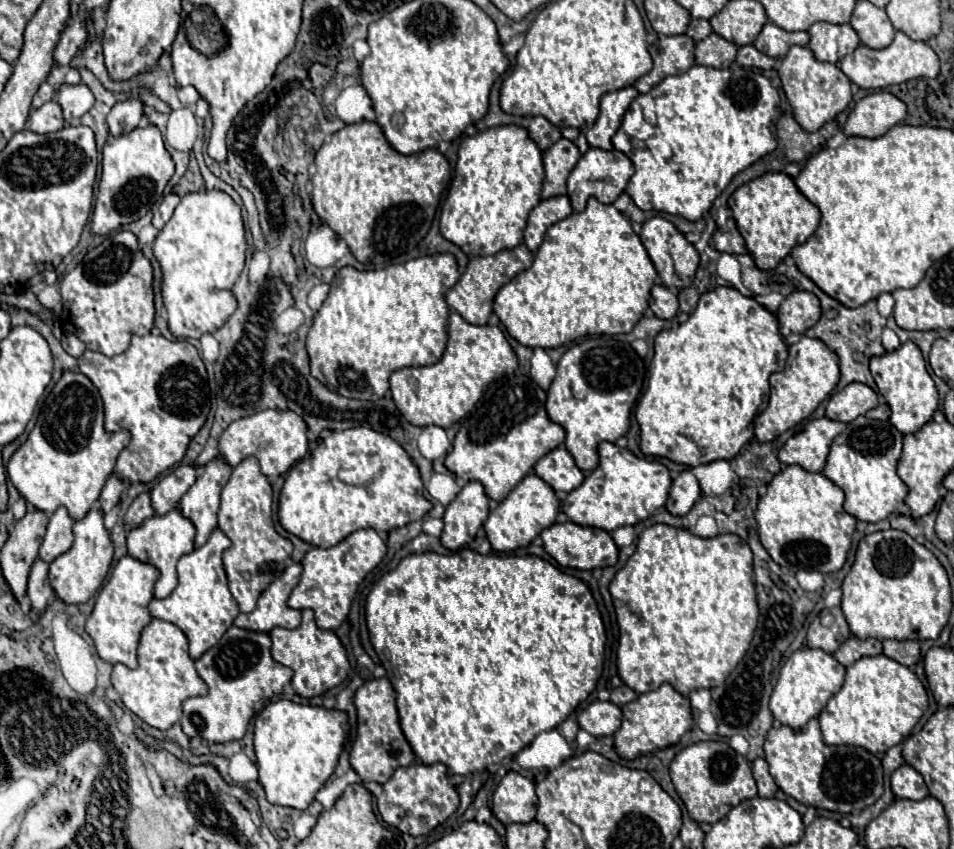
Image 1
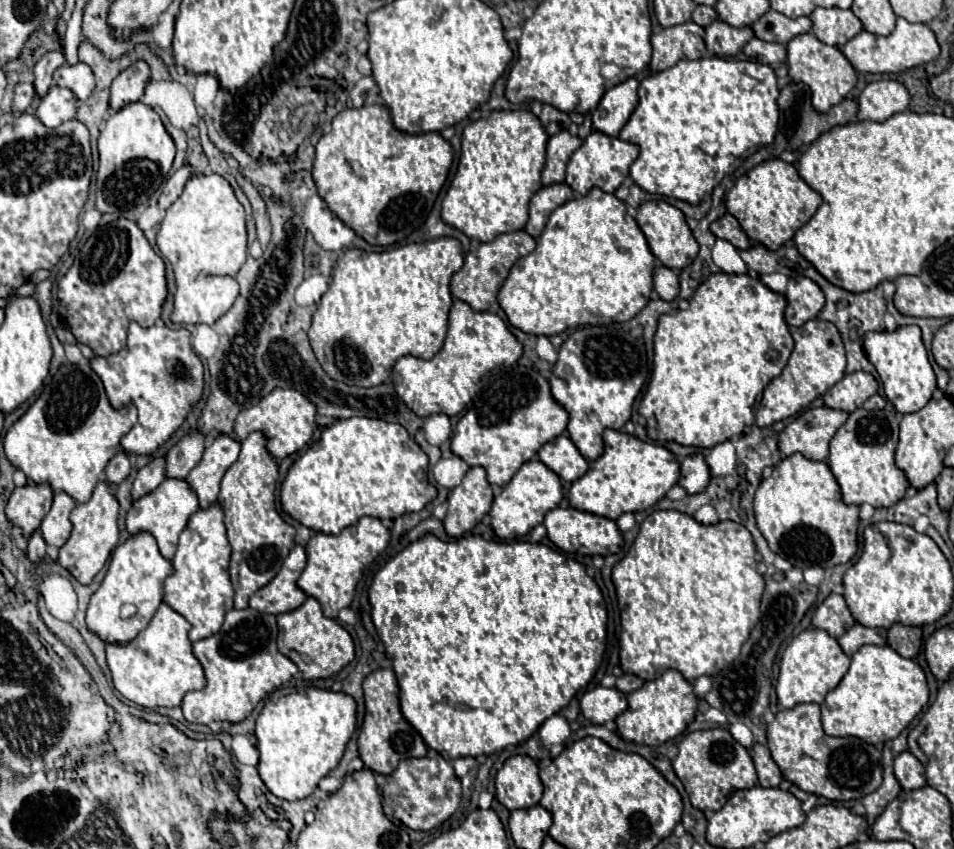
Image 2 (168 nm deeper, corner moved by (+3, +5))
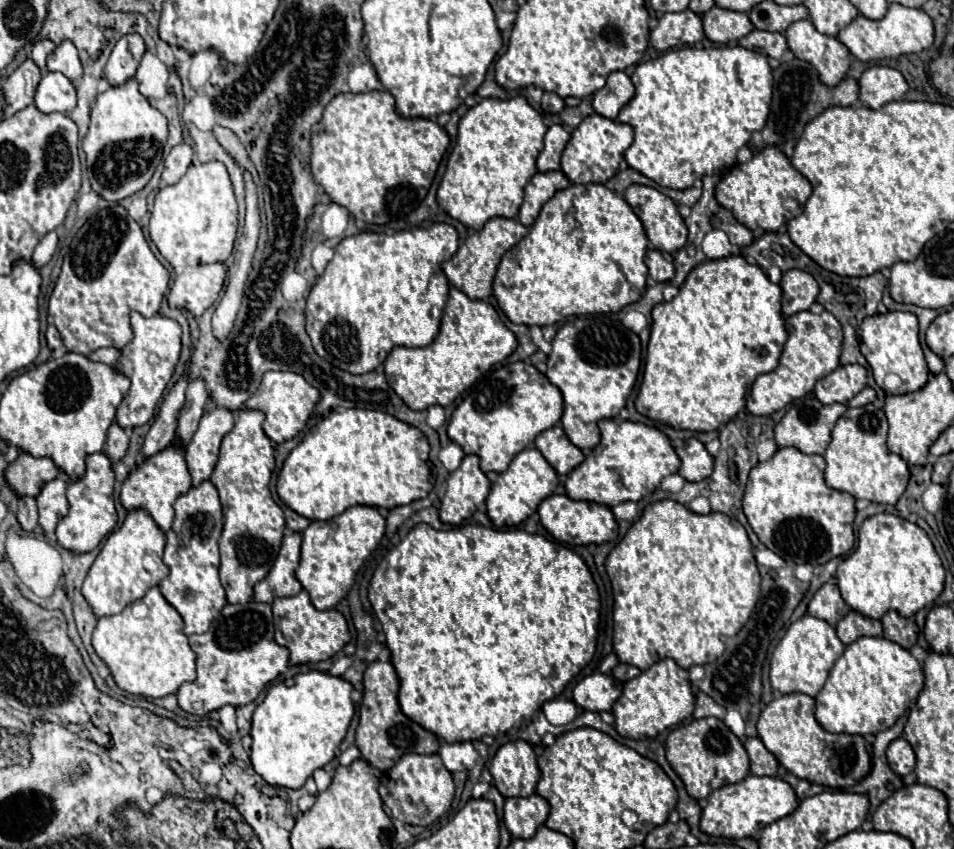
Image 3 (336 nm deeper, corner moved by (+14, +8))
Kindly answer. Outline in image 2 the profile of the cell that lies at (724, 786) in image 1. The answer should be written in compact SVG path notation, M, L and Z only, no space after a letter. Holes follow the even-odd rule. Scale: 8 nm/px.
M722 727L688 733L678 745L678 755L672 761L672 767L682 781L692 807L700 811L718 811L734 791L758 785L756 769L748 749L734 741L728 729Z

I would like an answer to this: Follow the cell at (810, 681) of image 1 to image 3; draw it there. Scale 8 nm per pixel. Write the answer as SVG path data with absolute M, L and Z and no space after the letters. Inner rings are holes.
M811 614L801 616L797 622L789 626L781 642L777 644L773 658L771 658L771 686L773 690L781 694L791 694L791 692L803 692L807 696L817 696L819 690L823 688L829 670L833 668L835 660L843 654L845 644L839 640L835 628Z

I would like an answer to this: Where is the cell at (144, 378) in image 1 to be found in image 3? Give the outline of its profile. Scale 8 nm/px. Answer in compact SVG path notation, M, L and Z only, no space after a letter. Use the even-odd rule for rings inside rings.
M133 312L131 324L135 338L121 350L121 358L117 364L117 368L131 380L131 388L117 408L117 424L121 424L121 428L125 430L147 424L153 418L155 406L163 396L163 390L169 384L181 354L181 326L177 320L161 314L145 318L139 312Z

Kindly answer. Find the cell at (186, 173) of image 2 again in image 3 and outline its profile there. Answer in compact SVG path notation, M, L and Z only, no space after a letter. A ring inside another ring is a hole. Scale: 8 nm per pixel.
M181 142L181 144L173 146L169 156L165 158L165 170L163 170L163 176L161 176L161 186L175 184L191 166L193 154L195 154L195 150L189 142Z

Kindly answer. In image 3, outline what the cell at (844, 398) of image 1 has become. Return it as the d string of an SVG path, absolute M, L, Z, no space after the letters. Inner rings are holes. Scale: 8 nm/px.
M859 364L839 366L815 384L815 394L823 404L847 404L867 386L867 370Z

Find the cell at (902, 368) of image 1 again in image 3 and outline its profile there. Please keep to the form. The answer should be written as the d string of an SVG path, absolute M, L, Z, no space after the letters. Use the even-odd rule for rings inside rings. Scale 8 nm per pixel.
M885 312L885 314L873 314L867 316L859 328L859 338L861 338L861 354L869 362L873 370L875 382L883 386L883 380L887 374L897 374L901 378L901 386L895 390L897 392L915 392L925 384L929 378L929 368L923 356L923 348L919 344L919 324L917 316L913 312Z

